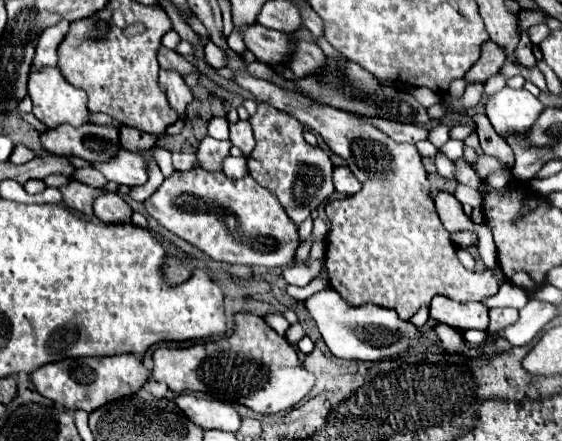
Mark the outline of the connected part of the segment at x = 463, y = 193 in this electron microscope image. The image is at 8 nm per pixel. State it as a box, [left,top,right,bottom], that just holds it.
[454,184,480,208]

